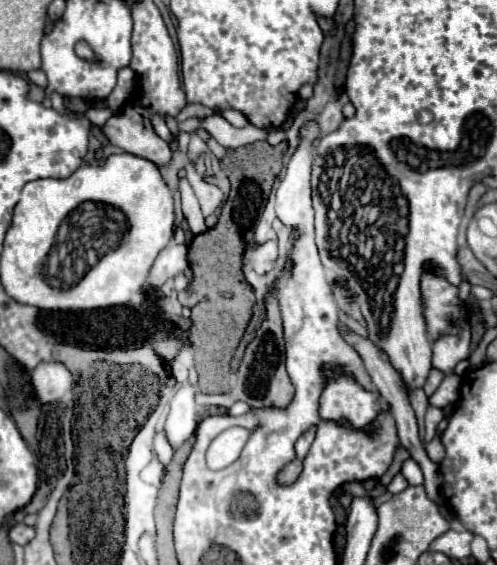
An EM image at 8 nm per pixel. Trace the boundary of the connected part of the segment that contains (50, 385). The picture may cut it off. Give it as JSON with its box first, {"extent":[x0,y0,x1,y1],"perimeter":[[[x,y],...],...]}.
{"extent":[32,362,72,404],"perimeter":[[[42,362],[32,372],[32,386],[42,404],[60,400],[72,388],[72,376],[58,362]]]}

